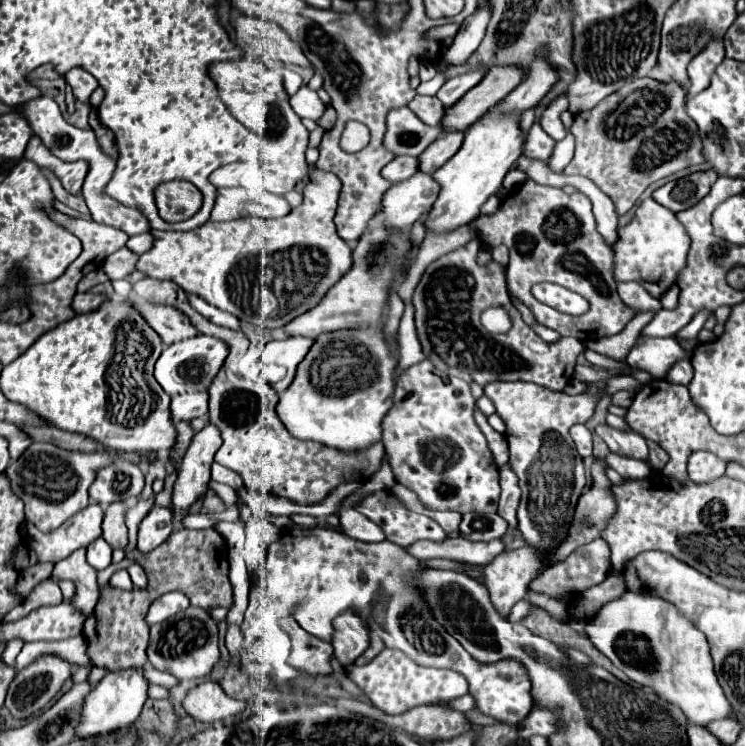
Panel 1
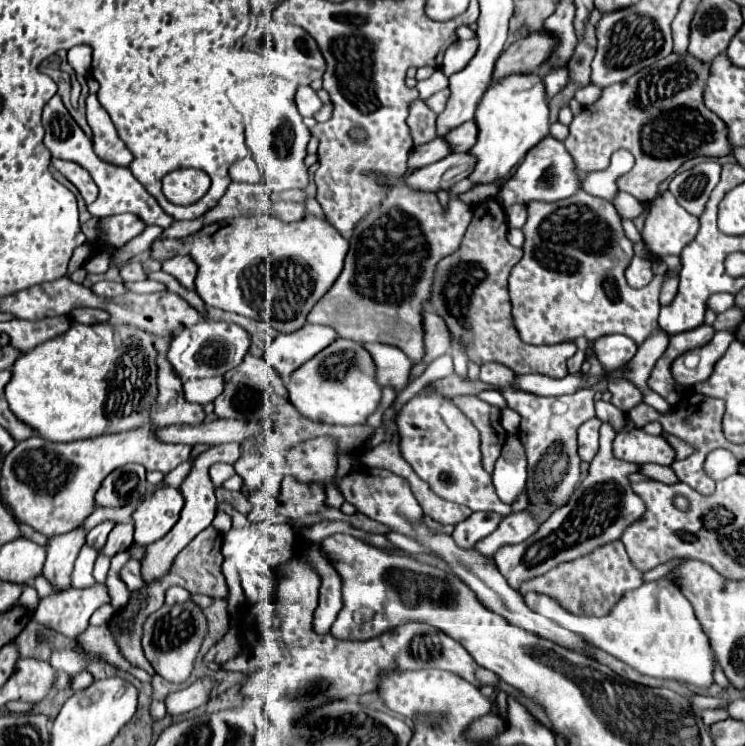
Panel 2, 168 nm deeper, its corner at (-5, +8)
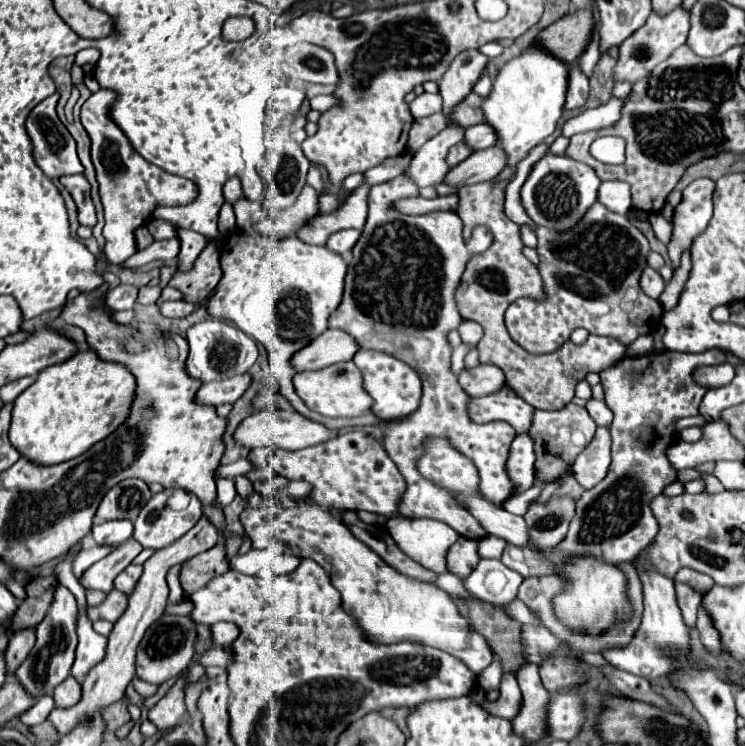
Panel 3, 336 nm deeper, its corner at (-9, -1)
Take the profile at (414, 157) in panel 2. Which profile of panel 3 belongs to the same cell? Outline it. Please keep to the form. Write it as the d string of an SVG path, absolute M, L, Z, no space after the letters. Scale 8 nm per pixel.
M462 140L462 142L458 142L458 144L454 144L454 146L450 148L448 164L454 168L454 166L458 166L462 160L466 160L470 154L472 154L472 150L470 150L470 148L466 146L466 142Z

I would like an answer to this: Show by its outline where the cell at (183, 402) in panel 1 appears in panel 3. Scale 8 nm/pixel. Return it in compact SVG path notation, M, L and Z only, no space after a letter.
M248 372L242 376L218 380L218 382L208 382L198 390L198 402L210 404L210 406L220 406L226 402L234 404L250 388L250 382L252 382L252 376Z

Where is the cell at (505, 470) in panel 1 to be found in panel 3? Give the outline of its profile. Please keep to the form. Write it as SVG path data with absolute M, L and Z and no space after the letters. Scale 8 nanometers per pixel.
M518 434L512 442L506 464L510 480L514 482L514 492L524 492L534 484L534 462L534 442L528 438L528 434Z

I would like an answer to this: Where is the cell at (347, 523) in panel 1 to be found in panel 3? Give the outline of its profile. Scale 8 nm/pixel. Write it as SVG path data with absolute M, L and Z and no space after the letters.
M480 560L476 570L464 580L464 586L480 600L502 606L516 598L522 576L506 568L500 560Z

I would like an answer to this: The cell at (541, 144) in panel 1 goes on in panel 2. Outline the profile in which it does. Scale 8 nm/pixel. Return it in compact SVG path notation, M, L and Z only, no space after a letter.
M546 135L546 141L540 141L538 145L534 145L534 149L530 149L530 153L526 153L524 161L520 163L516 173L506 181L506 185L500 189L496 199L504 209L508 209L514 203L524 205L534 199L536 201L558 201L558 199L570 197L578 187L580 183L578 183L576 167L564 143Z

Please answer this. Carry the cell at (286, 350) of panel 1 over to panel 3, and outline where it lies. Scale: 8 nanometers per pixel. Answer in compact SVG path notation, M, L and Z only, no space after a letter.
M326 330L310 346L296 352L292 358L292 364L298 372L300 370L320 370L336 362L352 360L358 350L360 346L354 342L354 338L350 338L350 334L342 330Z

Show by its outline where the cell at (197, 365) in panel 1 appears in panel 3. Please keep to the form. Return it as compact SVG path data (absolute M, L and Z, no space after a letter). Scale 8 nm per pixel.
M204 320L204 322L190 326L186 340L190 344L190 356L186 360L188 372L192 378L198 378L202 382L224 380L224 378L244 374L258 358L256 342L244 332L240 332L236 326L224 320Z

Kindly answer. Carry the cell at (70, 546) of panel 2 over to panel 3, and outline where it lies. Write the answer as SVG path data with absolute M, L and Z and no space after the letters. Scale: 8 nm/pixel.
M58 586L46 618L36 626L36 636L38 636L36 646L32 648L28 658L22 662L22 666L18 666L18 670L14 672L14 678L20 682L22 688L28 690L32 698L40 698L48 694L70 676L74 650L76 650L76 616L78 616L76 598L68 588Z

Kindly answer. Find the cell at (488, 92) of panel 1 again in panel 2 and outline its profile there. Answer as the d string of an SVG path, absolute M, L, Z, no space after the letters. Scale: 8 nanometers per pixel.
M544 31L532 33L526 39L512 43L496 61L496 69L492 75L492 83L500 81L502 77L510 77L514 73L536 73L542 61L550 55L554 47L554 37Z

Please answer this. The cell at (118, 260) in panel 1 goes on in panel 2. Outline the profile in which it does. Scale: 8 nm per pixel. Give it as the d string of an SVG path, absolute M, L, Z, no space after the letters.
M126 263L120 267L120 277L124 281L142 281L142 279L146 279L146 273L140 263Z

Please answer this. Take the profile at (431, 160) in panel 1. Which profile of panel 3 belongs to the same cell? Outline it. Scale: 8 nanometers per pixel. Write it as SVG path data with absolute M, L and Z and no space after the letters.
M482 122L482 124L470 126L464 132L464 140L472 150L484 150L484 148L490 148L496 144L496 134L488 122Z

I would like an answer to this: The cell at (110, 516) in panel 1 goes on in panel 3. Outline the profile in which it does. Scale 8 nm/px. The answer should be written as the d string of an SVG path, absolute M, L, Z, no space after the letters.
M132 538L126 544L120 544L110 556L102 558L100 562L92 564L80 578L80 584L86 590L100 590L104 594L108 594L114 588L114 578L126 568L130 566L130 562L142 552L142 546L138 546L138 542L134 542Z

